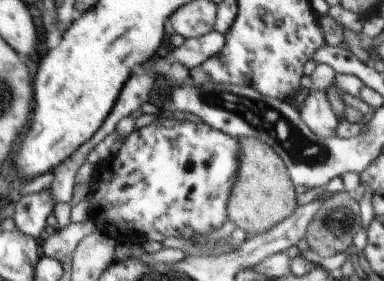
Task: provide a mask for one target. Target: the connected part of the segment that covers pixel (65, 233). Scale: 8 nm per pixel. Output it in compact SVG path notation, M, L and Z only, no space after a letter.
M88 219L81 223L71 223L62 229L56 229L54 234L44 239L44 244L41 245L44 257L54 258L62 263L64 258L72 256L76 246L86 235L94 233L99 227Z

